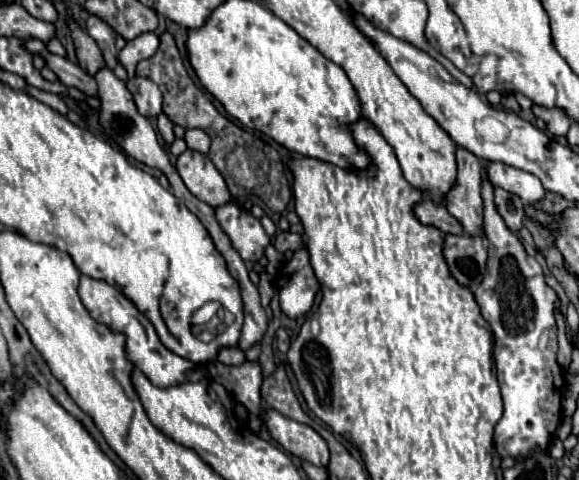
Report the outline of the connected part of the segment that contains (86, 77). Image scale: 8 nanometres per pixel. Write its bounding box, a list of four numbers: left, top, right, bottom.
[25,39,99,97]

